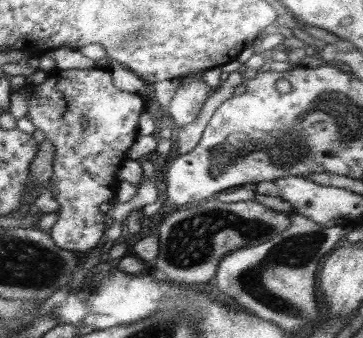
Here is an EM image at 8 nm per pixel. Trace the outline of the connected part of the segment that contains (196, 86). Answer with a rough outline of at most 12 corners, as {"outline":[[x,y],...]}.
{"outline":[[202,79],[181,82],[167,114],[179,130],[191,124],[210,95]]}

